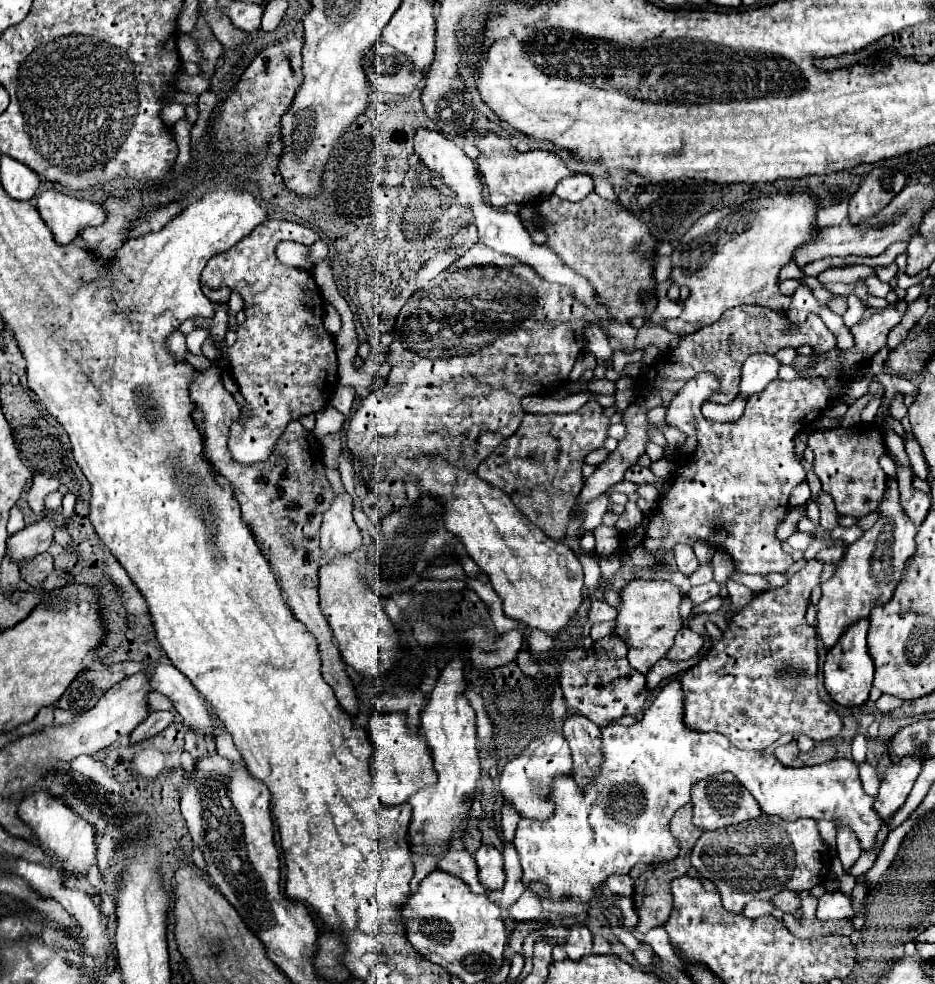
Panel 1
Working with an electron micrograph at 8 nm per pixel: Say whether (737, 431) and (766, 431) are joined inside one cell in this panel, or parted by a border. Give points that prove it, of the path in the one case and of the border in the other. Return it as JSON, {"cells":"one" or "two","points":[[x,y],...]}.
{"cells":"one","points":[[751,432]]}

